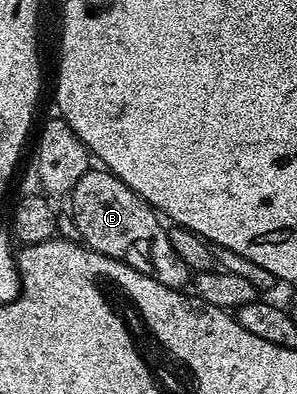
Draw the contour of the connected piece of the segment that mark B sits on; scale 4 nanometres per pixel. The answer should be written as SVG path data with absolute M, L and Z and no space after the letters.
M90 168L81 177L79 184L75 184L71 201L73 222L81 233L80 241L89 249L159 280L159 284L169 290L181 290L190 285L189 266L172 247L169 231L165 226L161 227L162 219L158 211L143 201L127 184L123 184L121 178L116 178L104 168Z

